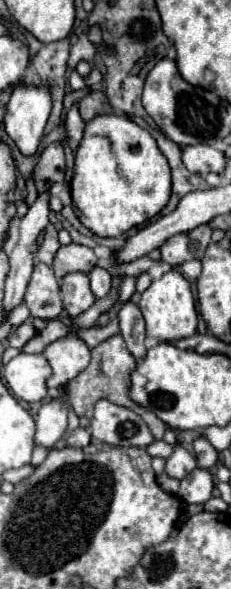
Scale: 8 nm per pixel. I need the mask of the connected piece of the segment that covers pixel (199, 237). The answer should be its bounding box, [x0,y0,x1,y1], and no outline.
[160,225,212,267]

